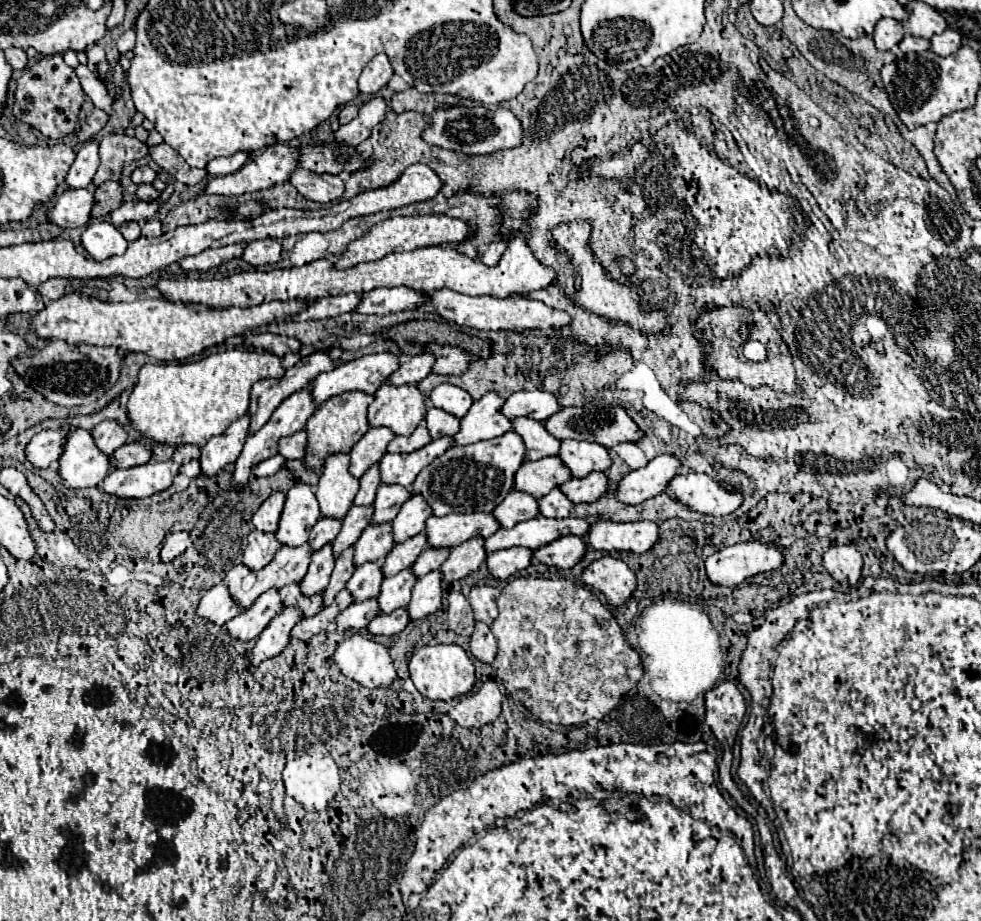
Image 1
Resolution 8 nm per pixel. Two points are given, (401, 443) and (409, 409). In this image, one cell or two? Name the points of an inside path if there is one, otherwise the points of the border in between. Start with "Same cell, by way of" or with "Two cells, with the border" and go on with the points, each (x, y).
Two cells, with the border (397, 435), (411, 436), (416, 431), (416, 428), (424, 421)

